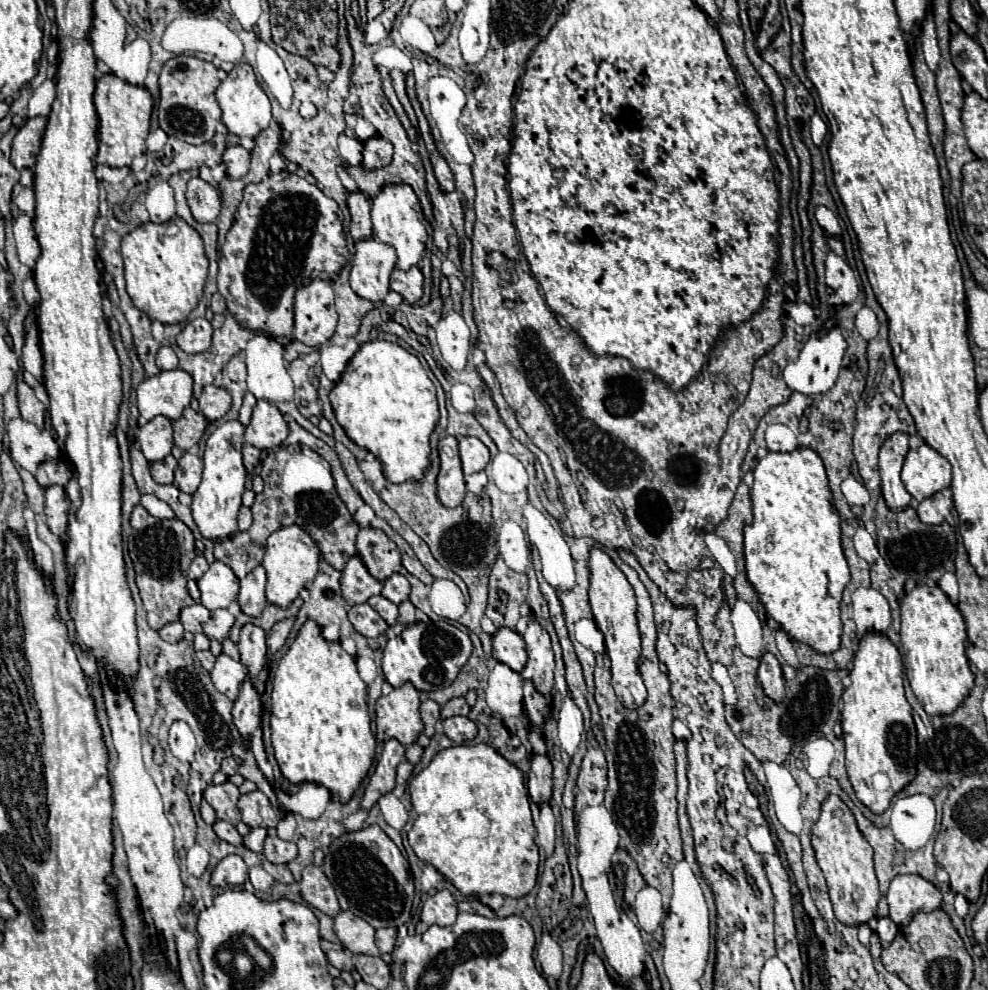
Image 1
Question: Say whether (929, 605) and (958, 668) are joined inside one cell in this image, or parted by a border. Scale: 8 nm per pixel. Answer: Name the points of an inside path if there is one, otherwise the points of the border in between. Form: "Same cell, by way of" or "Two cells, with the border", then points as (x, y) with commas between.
Same cell, by way of (942, 636)

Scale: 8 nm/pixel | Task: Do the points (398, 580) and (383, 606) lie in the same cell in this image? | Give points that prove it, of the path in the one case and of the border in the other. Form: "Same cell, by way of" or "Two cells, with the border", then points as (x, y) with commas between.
Two cells, with the border (382, 593), (382, 596), (388, 598), (390, 602), (399, 605)

